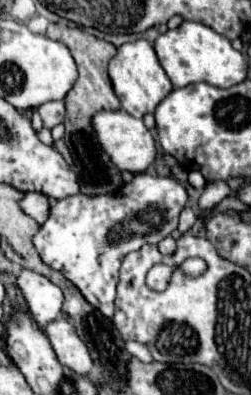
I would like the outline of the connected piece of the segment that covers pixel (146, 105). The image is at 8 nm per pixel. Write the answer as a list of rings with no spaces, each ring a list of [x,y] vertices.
[[[135,40],[123,44],[117,54],[109,60],[109,76],[113,90],[121,100],[121,108],[133,118],[143,118],[147,112],[155,112],[157,104],[173,90],[165,70],[161,68],[153,46],[147,40]]]

